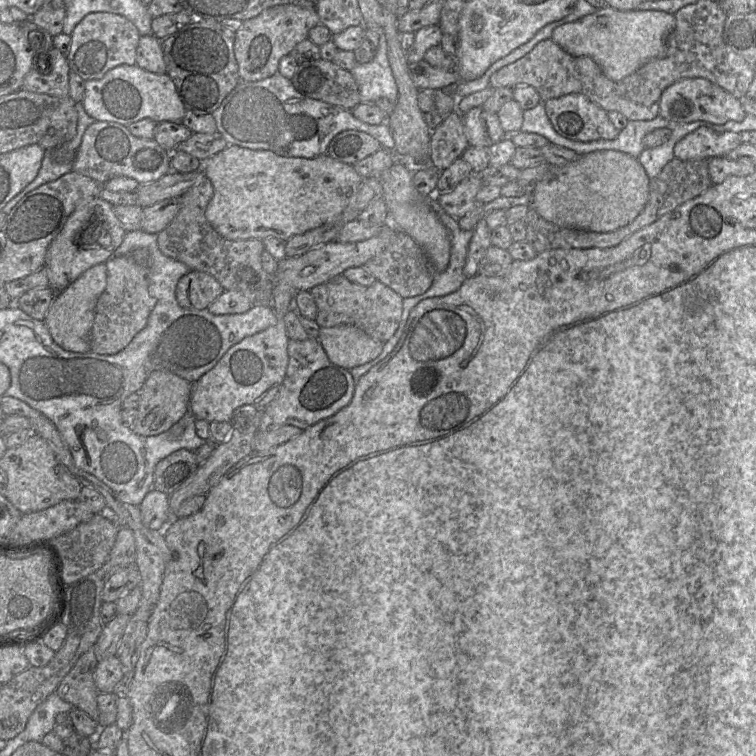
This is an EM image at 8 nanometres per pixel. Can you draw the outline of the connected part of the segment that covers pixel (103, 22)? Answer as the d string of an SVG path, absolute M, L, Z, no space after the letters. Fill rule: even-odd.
M95 12L87 14L73 29L66 55L69 69L85 82L101 79L110 69L136 62L136 49L141 37L137 27L119 14Z

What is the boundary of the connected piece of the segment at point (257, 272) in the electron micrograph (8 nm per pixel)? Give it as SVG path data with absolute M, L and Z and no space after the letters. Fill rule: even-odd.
M199 174L199 182L180 196L180 209L172 222L157 234L157 243L160 251L167 257L187 265L192 271L200 271L214 277L224 291L234 290L247 294L253 299L253 304L271 305L271 295L274 288L272 276L267 274L261 266L261 254L264 245L260 239L227 240L221 237L208 223L205 217L206 207L213 196L213 187L210 180Z

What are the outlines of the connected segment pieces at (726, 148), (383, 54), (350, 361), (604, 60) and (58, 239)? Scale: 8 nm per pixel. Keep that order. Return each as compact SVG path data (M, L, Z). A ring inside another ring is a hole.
M702 126L675 144L674 158L689 161L724 157L740 144L742 144L740 133L718 132Z
M384 33L380 37L379 49L374 58L367 63L356 63L350 71L355 78L361 102L386 99L396 103L398 86L390 66Z
M351 325L320 328L317 339L328 359L347 370L375 359L383 350L382 342Z
M604 7L575 22L557 27L551 40L573 56L590 57L612 81L619 81L646 62L666 54L666 41L675 28L674 14L658 10L620 11Z
M96 197L80 205L67 218L47 251L44 269L49 281L48 287L55 292L60 292L89 268L106 263L122 243L125 233L126 231L115 216L114 206L109 202ZM88 236L95 238L95 241L87 244Z

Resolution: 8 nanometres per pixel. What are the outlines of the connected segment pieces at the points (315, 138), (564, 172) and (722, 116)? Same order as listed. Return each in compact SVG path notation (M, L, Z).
M278 71L262 80L240 81L212 115L216 131L228 145L270 150L289 157L314 158L325 154L338 133L366 126L350 110L303 96Z
M617 150L594 151L586 155L579 155L579 158L576 161L566 166L552 166L544 178L534 186L530 197L530 207L531 209L534 209L546 221L563 228L578 229L591 232L613 232L631 223L642 212L648 200L649 185L650 179L644 167L640 164L636 157Z
M686 78L673 83L663 91L659 102L659 116L671 123L705 121L712 124L723 125L728 121L741 122L747 116L747 113L740 99L734 97L718 85L705 78Z

